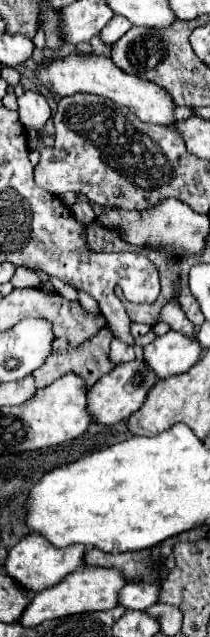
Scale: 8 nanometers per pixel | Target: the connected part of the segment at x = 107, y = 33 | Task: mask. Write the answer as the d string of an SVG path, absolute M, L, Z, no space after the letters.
M113 16L111 22L101 30L99 38L103 40L105 46L113 46L115 40L119 40L133 24L129 24L129 20L125 20L125 16Z

